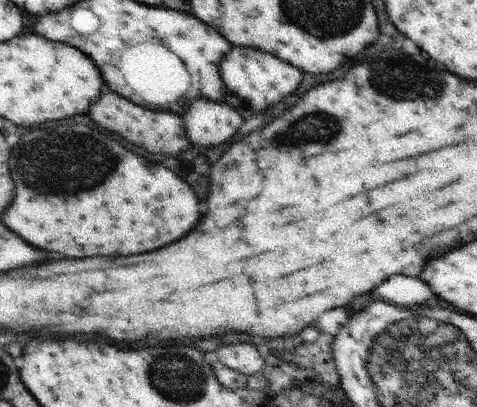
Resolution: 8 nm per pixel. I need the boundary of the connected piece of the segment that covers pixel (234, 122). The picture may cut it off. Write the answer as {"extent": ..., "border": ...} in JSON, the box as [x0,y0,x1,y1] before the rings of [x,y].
{"extent":[181,99,241,147],"border":[[[195,99],[181,114],[191,144],[218,147],[231,140],[241,128],[241,115],[225,102]]]}

